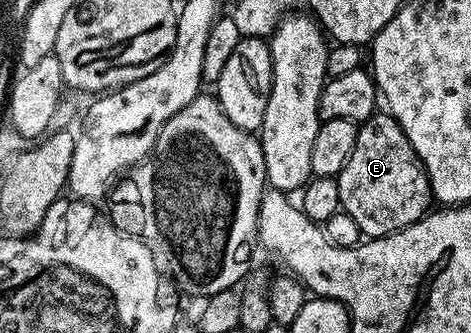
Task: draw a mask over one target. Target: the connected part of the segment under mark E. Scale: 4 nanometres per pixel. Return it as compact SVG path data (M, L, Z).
M376 111L359 125L357 143L337 180L342 212L353 215L360 234L367 239L388 237L417 223L433 205L423 160L413 151L413 143L409 143L397 119L387 111Z

